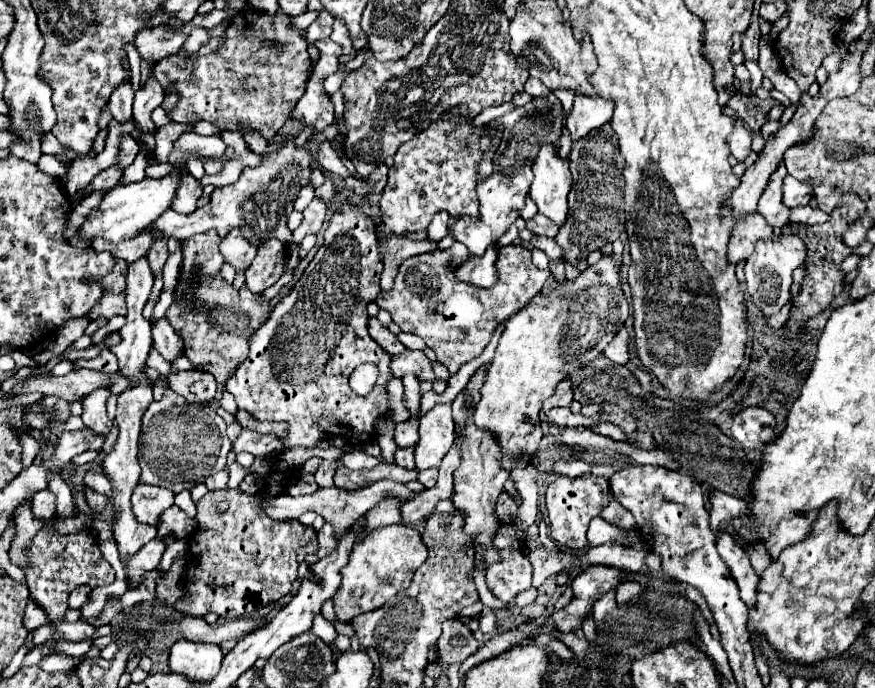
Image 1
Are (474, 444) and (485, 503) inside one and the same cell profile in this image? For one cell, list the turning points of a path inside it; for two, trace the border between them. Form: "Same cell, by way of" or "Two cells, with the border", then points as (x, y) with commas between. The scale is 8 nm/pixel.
Same cell, by way of (482, 478)

